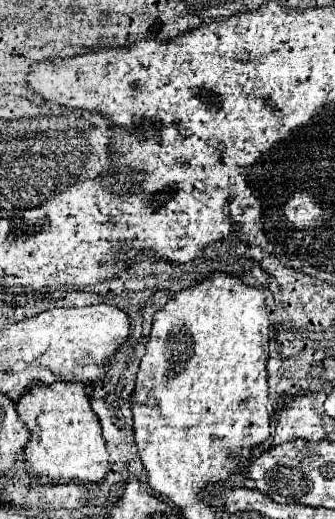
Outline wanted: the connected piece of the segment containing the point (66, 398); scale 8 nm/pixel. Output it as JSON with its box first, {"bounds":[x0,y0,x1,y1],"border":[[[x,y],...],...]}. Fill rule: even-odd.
{"bounds":[17,381,109,483],"border":[[[37,381],[35,385],[29,387],[29,391],[25,391],[25,395],[21,395],[17,403],[17,411],[31,433],[29,443],[25,445],[25,457],[31,467],[31,475],[51,477],[55,481],[71,481],[71,479],[79,483],[101,483],[103,481],[105,473],[109,471],[107,449],[105,449],[103,435],[101,435],[99,419],[89,405],[89,397],[85,393],[83,383],[69,383],[69,381],[63,383],[61,381],[61,383],[43,385]]]}

